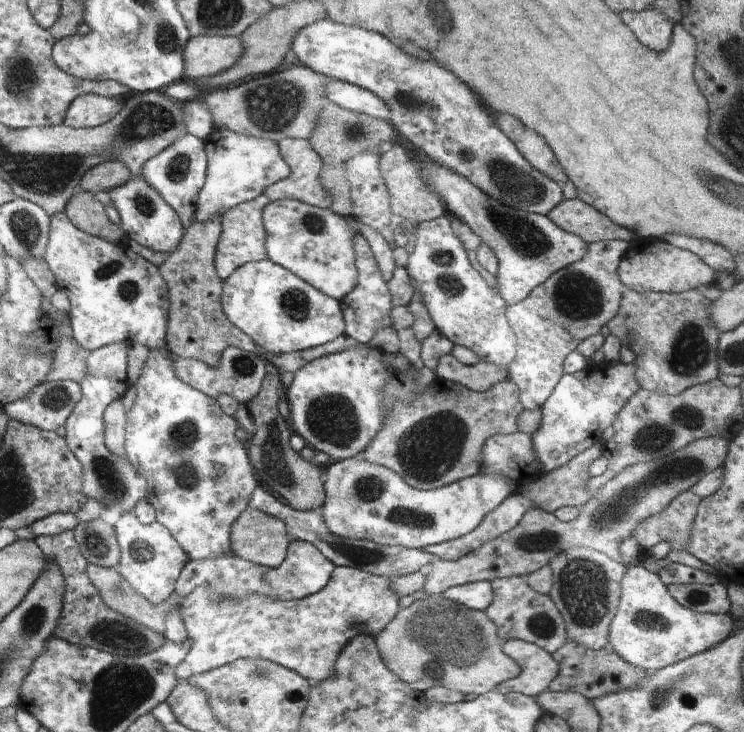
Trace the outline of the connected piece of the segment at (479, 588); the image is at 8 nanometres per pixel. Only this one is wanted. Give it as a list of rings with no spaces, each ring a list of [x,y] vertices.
[[[476,581],[448,588],[441,596],[450,602],[462,604],[463,607],[470,608],[470,610],[483,611],[492,604],[494,592],[492,592],[491,582]]]

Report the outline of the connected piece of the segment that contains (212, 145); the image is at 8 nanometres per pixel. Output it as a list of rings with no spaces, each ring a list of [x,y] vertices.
[[[215,128],[204,140],[207,172],[202,190],[199,192],[195,222],[206,224],[216,216],[222,216],[230,208],[248,202],[264,193],[266,188],[288,178],[290,168],[284,162],[277,142],[270,139],[244,136],[230,128]]]

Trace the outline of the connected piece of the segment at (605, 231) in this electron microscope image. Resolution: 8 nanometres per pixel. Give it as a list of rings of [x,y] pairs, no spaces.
[[[578,198],[559,202],[547,217],[562,230],[580,236],[588,244],[607,240],[630,243],[638,237],[632,229],[615,224],[605,214]]]

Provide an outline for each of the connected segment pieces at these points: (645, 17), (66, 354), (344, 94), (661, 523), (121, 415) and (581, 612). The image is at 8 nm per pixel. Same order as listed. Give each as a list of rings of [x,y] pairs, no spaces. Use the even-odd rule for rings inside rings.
[[[656,8],[638,12],[622,11],[619,14],[622,22],[632,30],[640,44],[656,52],[664,52],[672,40],[675,23]]]
[[[62,338],[53,352],[54,366],[47,380],[80,380],[86,376],[86,351],[78,342]]]
[[[339,79],[326,84],[325,100],[340,105],[346,110],[360,112],[385,121],[390,120],[390,108],[374,92]]]
[[[692,490],[676,496],[658,516],[650,516],[634,530],[634,540],[643,548],[652,548],[658,542],[668,540],[672,547],[686,550],[690,542],[690,528],[697,514],[700,496]]]
[[[120,399],[112,400],[103,412],[104,444],[114,456],[120,456],[120,458],[126,458],[124,448],[126,413]]]
[[[577,546],[550,558],[553,585],[550,598],[564,619],[567,638],[590,650],[600,650],[609,642],[610,622],[620,604],[622,577],[626,567],[593,548]]]

